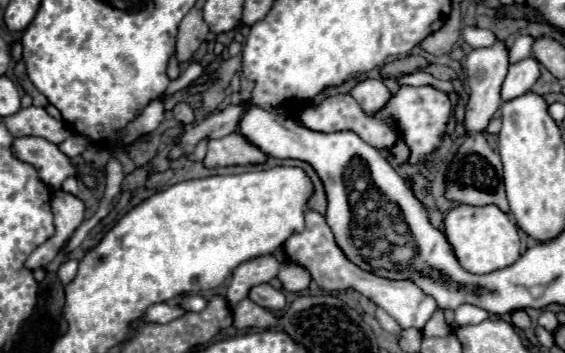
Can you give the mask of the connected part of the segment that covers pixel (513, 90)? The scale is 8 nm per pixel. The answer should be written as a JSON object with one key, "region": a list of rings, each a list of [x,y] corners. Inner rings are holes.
{"region":[[[526,57],[518,63],[512,63],[502,85],[502,99],[508,101],[518,95],[524,95],[526,91],[532,89],[538,77],[540,77],[540,63],[536,61],[536,57]]]}

